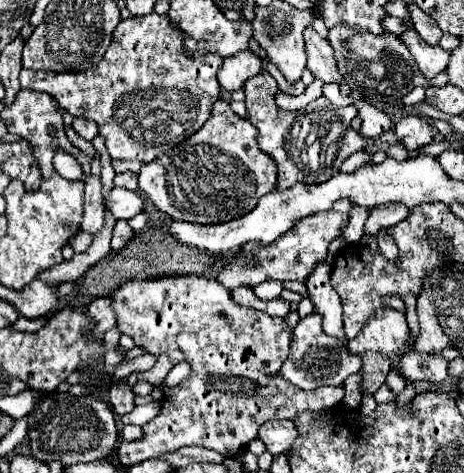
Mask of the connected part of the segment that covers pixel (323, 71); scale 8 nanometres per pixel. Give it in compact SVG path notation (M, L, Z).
M311 26L305 28L305 50L307 50L307 68L315 78L321 78L323 82L335 82L341 86L341 94L349 94L349 86L343 82L341 74L337 72L333 48L327 42L327 38L319 36Z

